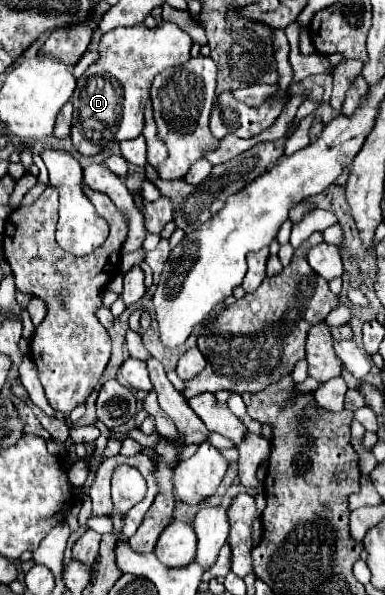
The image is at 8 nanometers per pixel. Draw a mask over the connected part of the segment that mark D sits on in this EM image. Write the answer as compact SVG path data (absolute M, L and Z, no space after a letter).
M162 22L158 28L136 24L102 34L98 46L102 58L78 78L72 96L74 120L70 138L78 154L96 156L110 146L110 140L122 142L140 136L144 128L144 104L154 76L168 66L184 64L190 58L192 44L192 38L172 22Z

